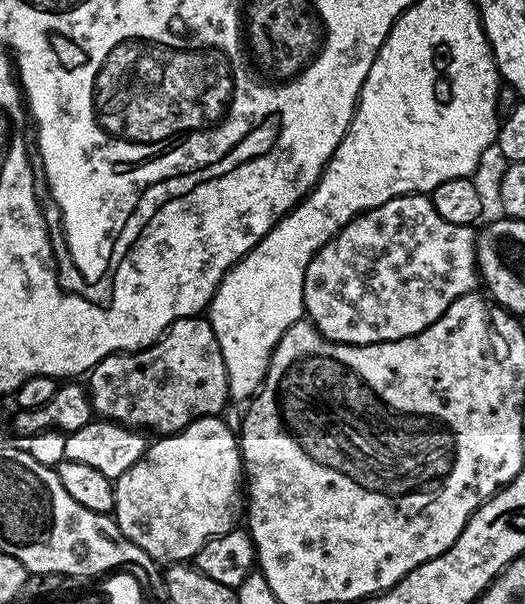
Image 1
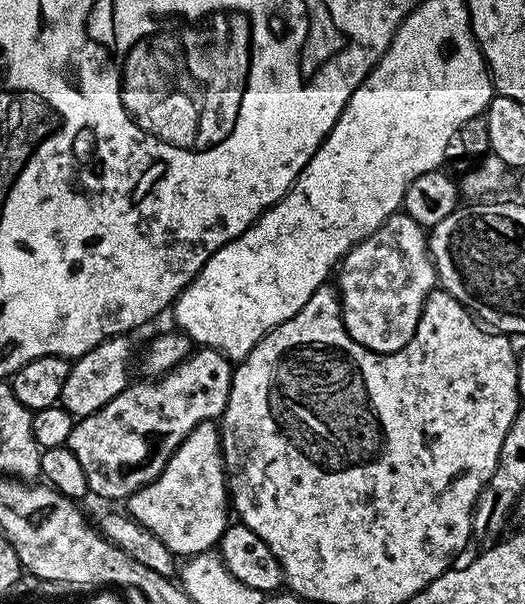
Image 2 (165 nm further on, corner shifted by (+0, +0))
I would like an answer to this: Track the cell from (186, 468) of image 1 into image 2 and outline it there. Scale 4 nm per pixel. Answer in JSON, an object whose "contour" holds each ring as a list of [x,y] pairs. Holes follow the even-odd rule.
{"contour":[[[215,423],[199,424],[191,434],[180,443],[178,450],[166,462],[162,474],[154,478],[145,488],[140,488],[126,501],[126,511],[133,516],[150,534],[162,538],[162,542],[173,554],[180,558],[191,558],[199,552],[215,549],[220,536],[230,523],[230,497],[224,474],[224,454],[220,450],[220,430]]]}

